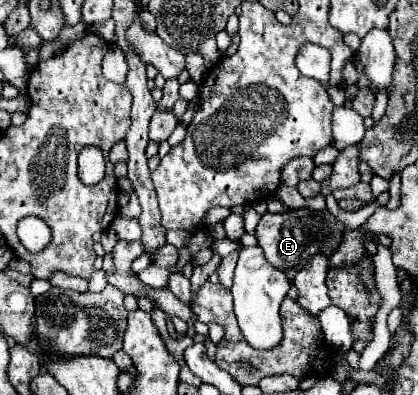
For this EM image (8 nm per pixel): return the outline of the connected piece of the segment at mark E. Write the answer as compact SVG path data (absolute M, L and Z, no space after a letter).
M288 209L284 213L264 213L258 227L256 239L264 251L264 257L270 265L286 271L290 279L308 263L308 259L316 253L336 253L346 227L328 211L314 211L314 209Z

